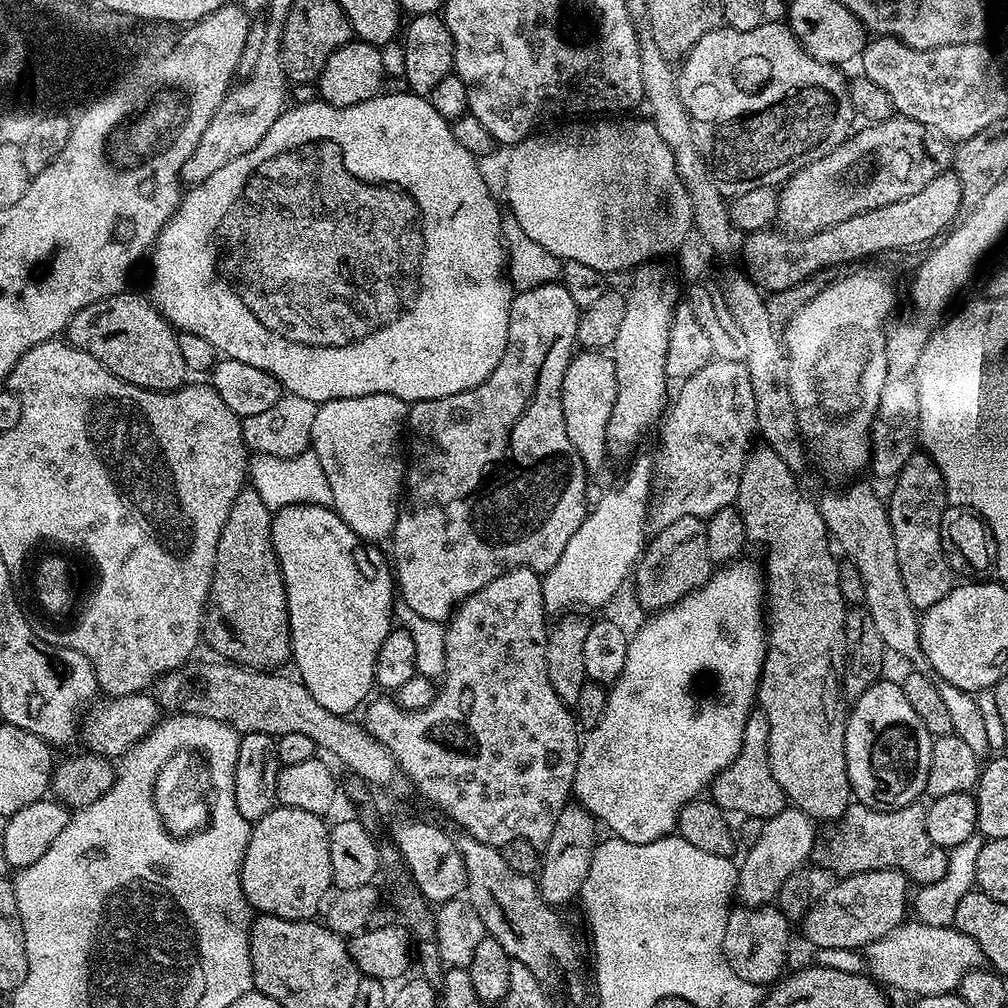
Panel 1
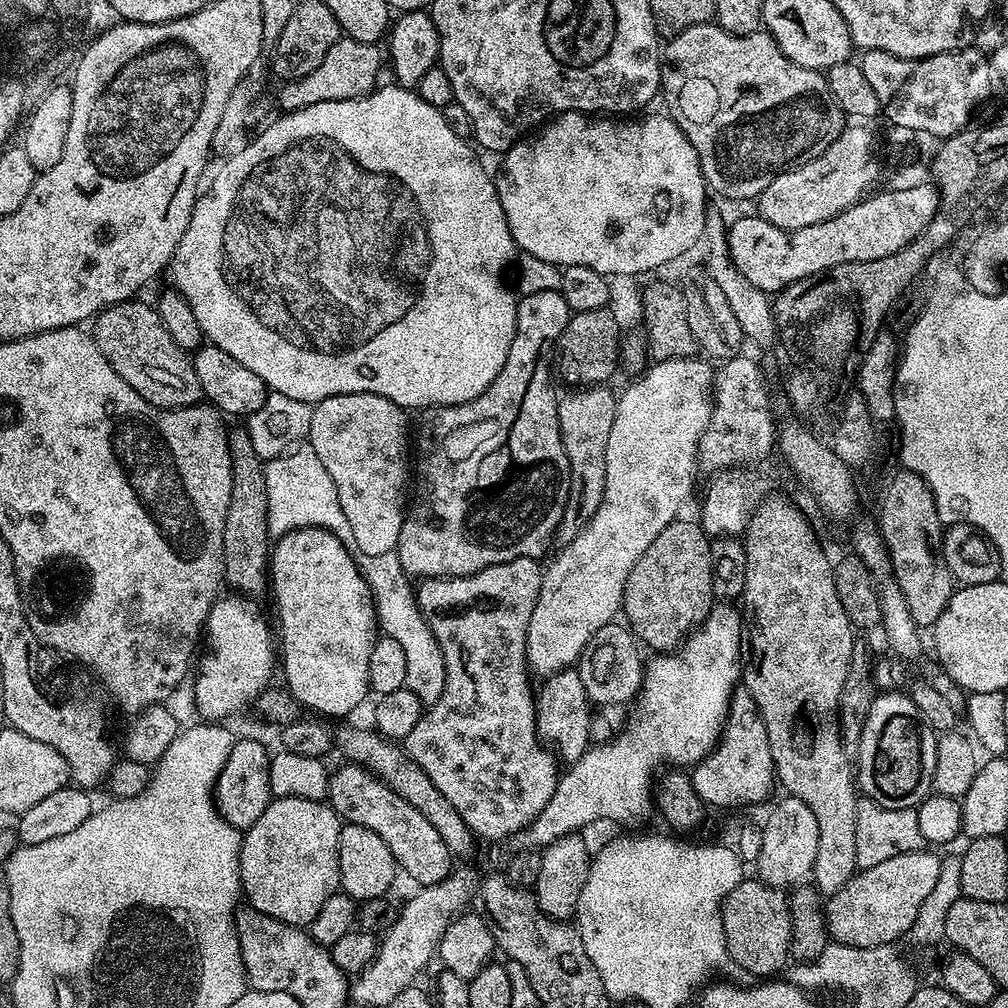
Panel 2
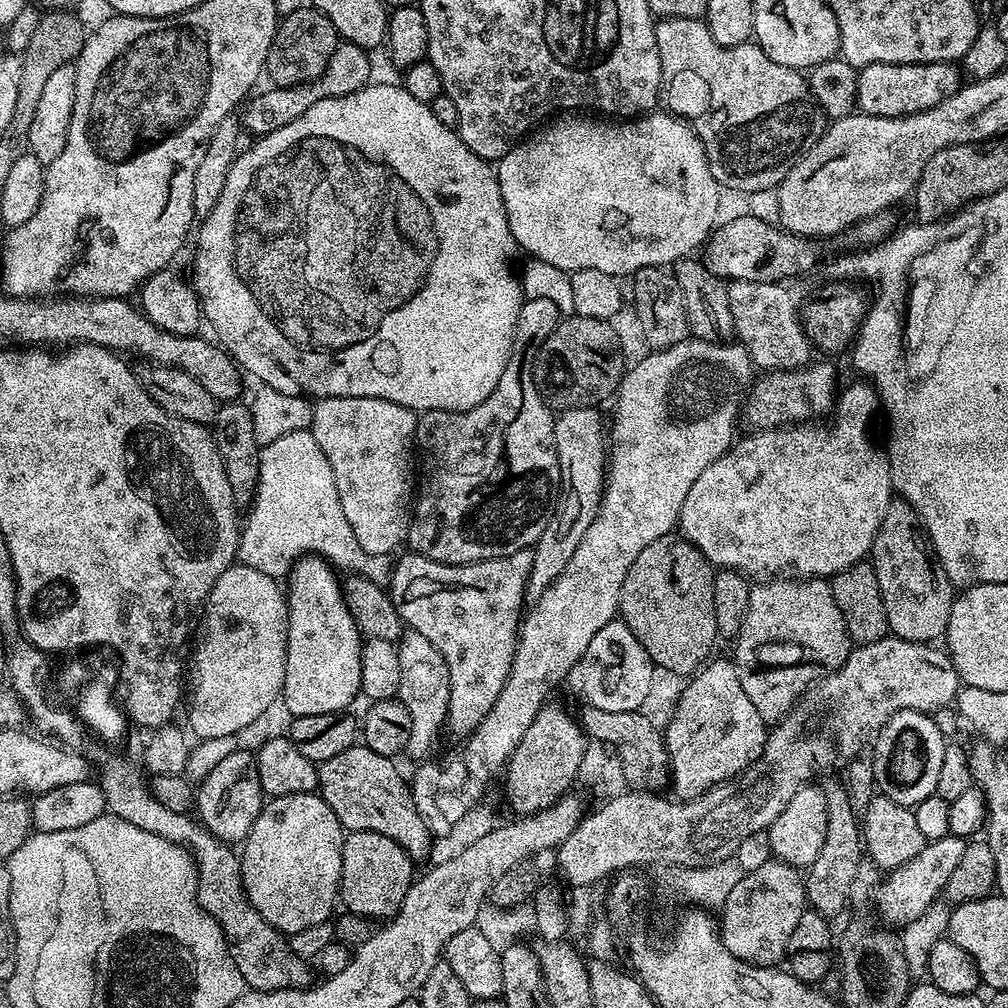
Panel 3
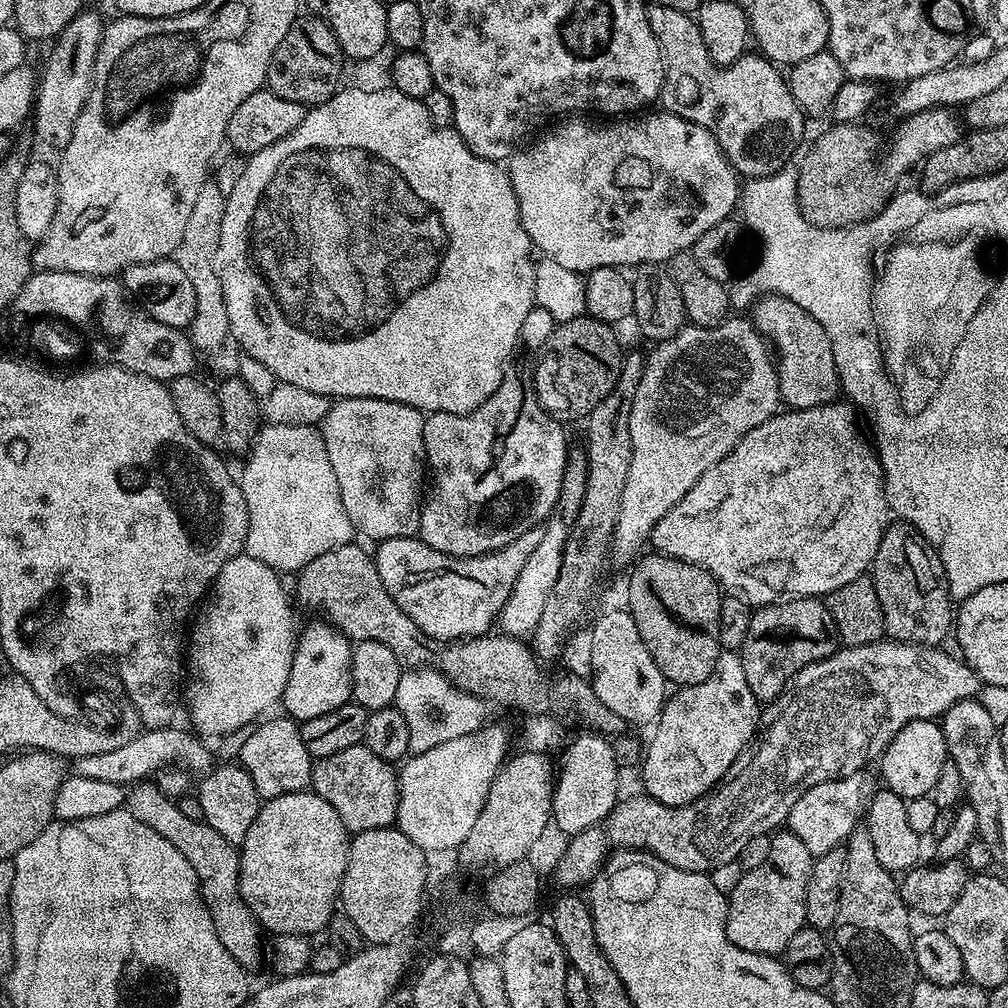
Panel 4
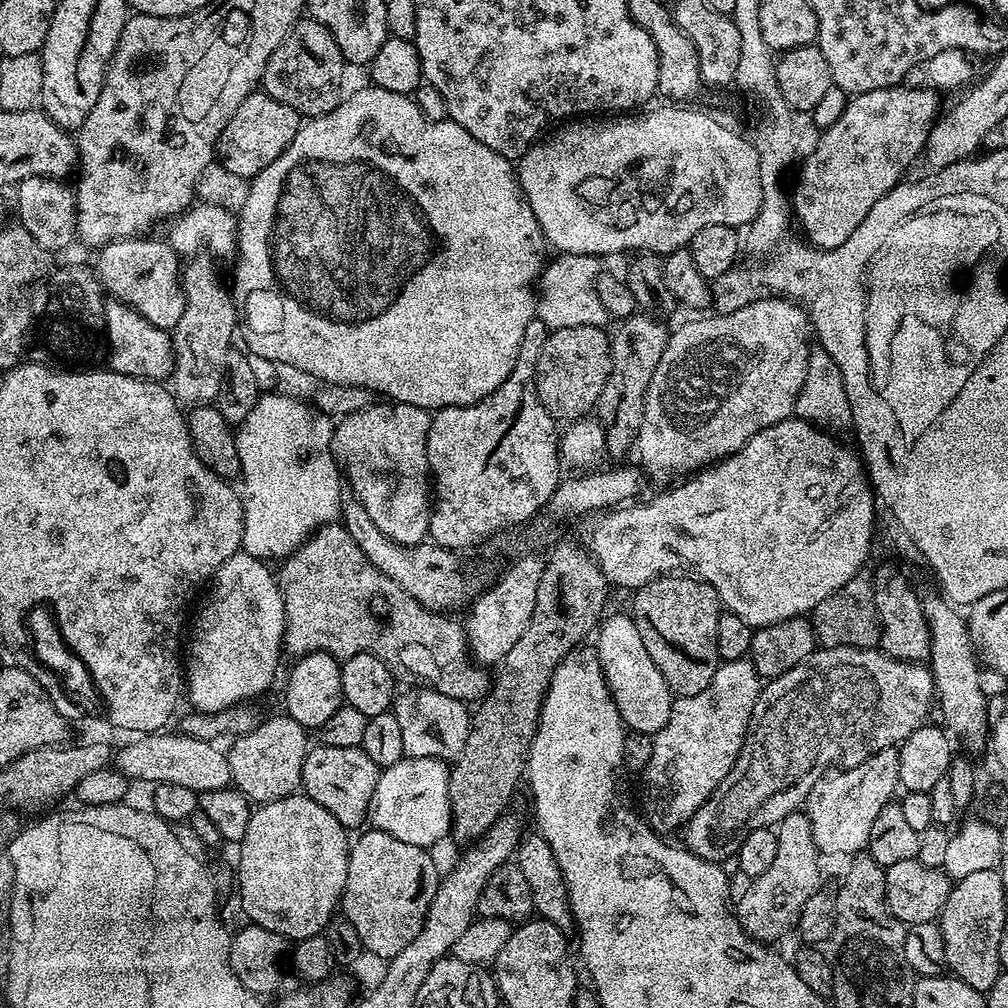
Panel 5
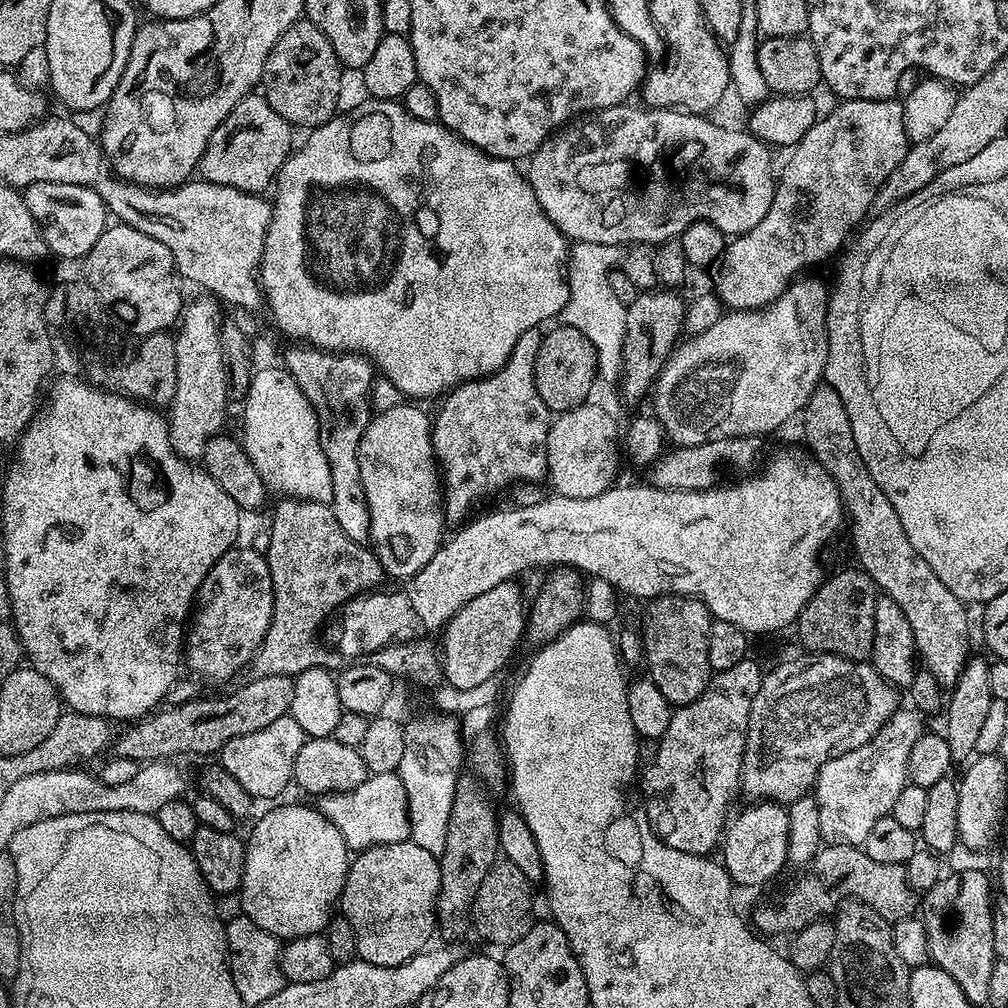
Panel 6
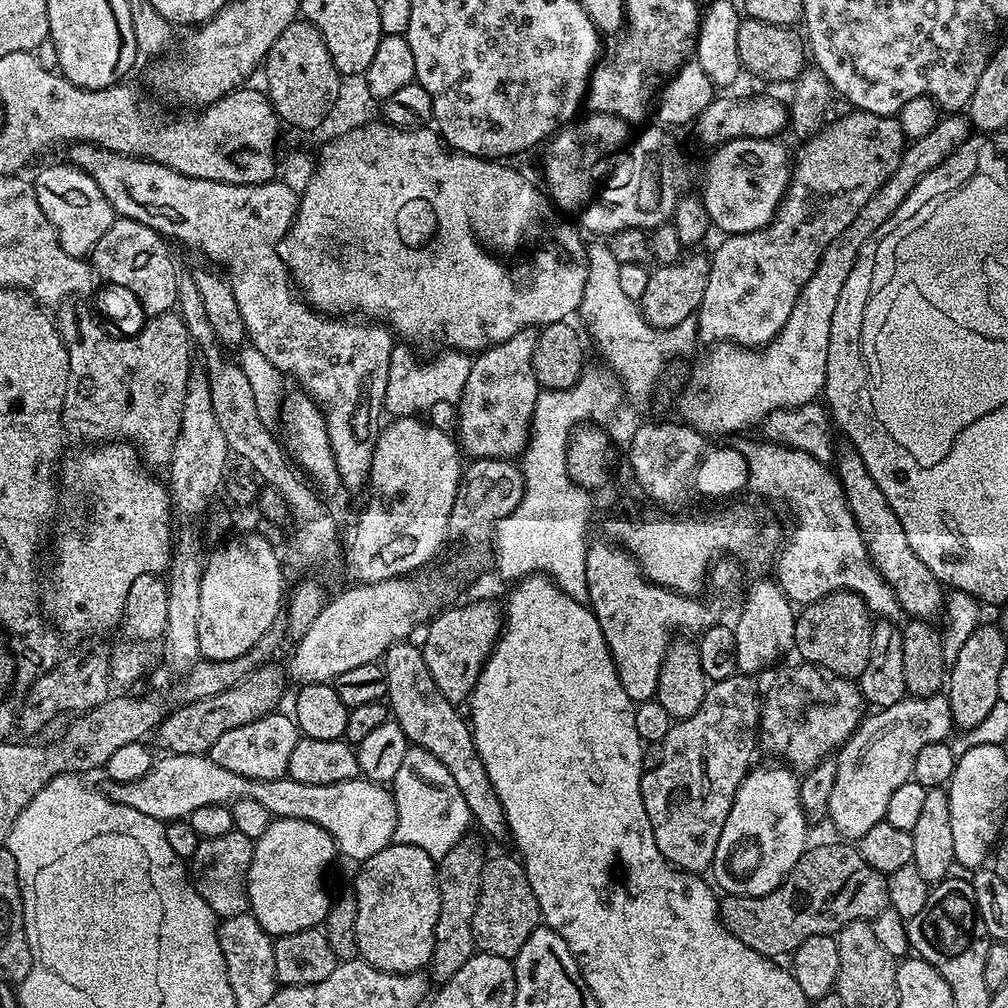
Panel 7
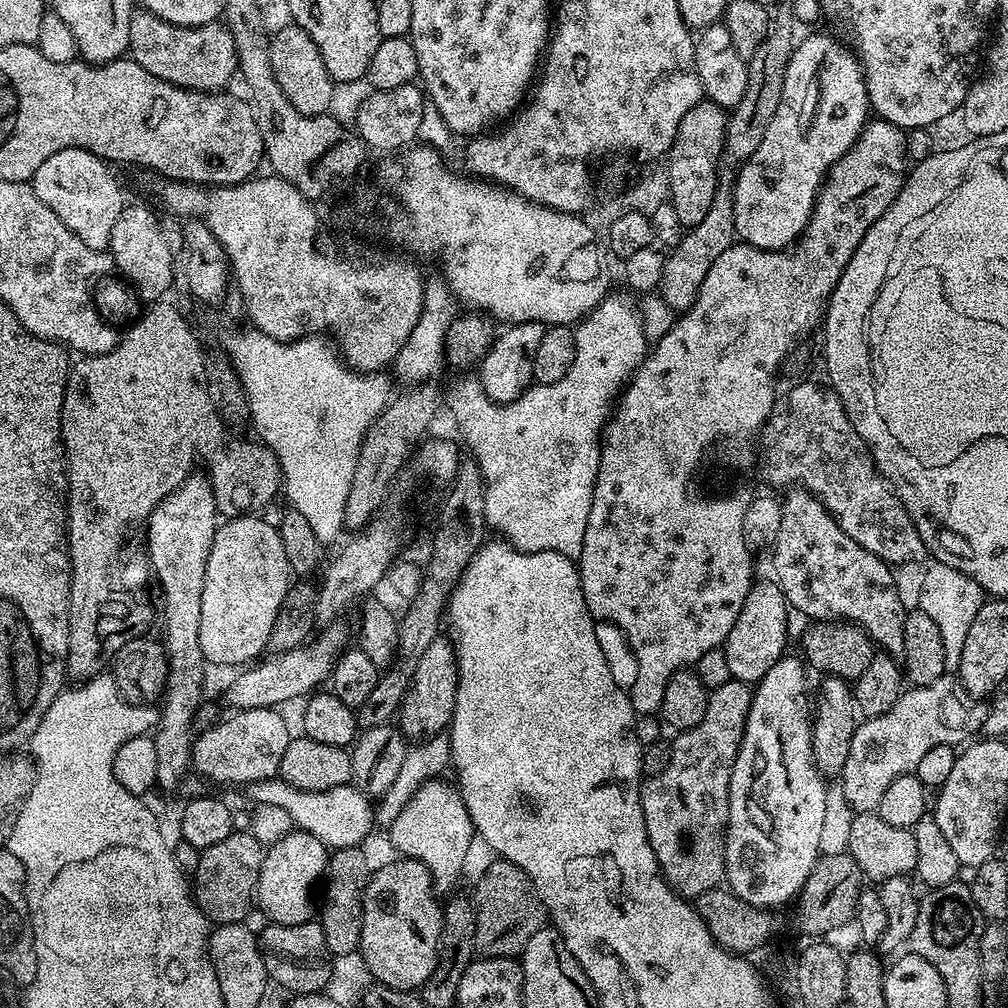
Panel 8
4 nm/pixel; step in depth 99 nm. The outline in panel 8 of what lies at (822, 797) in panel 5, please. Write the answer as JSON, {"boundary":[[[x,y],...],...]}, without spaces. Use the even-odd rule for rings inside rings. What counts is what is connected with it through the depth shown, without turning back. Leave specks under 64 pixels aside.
{"boundary":[[[945,674],[929,685],[912,686],[901,692],[898,702],[886,714],[857,723],[846,766],[838,777],[851,811],[876,812],[894,778],[913,775],[918,762],[933,746],[960,746],[971,741],[983,729],[988,710],[989,705],[970,695],[955,675]]]}

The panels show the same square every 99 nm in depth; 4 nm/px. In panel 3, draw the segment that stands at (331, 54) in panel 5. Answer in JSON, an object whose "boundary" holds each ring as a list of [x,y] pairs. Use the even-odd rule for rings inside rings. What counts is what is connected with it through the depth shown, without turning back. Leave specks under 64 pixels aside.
{"boundary":[[[305,6],[287,13],[279,21],[272,51],[268,53],[270,72],[272,68],[273,74],[276,75],[275,83],[287,86],[317,80],[322,70],[326,70],[330,54],[334,54],[337,43],[338,37],[330,18],[326,18],[326,14],[322,14],[317,8]]]}

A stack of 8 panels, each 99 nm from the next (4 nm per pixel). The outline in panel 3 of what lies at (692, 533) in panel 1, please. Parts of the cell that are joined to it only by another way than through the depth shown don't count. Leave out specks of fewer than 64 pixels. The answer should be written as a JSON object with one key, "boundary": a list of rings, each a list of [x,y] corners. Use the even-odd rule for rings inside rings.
{"boundary":[[[676,534],[650,542],[650,546],[646,546],[646,550],[642,550],[638,558],[634,558],[634,566],[630,566],[622,582],[618,616],[645,647],[646,654],[657,669],[665,668],[676,676],[688,678],[713,655],[712,647],[715,646],[716,640],[718,641],[714,622],[713,575],[713,565],[708,563],[707,558],[688,540]]]}

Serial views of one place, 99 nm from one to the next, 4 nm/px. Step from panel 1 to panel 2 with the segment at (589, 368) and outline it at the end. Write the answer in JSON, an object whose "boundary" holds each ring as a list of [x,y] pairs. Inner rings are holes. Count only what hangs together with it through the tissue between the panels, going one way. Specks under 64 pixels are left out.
{"boundary":[[[580,386],[569,396],[558,400],[558,426],[560,441],[570,462],[570,490],[566,510],[556,527],[557,545],[574,542],[578,534],[594,518],[598,506],[602,506],[602,494],[606,490],[606,442],[610,438],[610,426],[614,426],[617,393],[608,386]]]}

